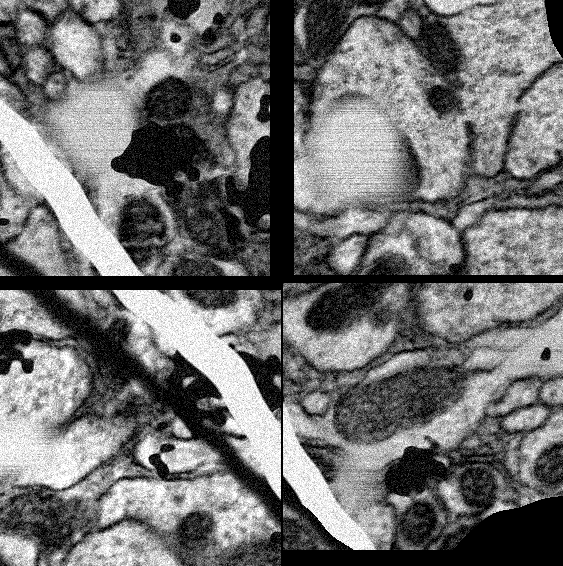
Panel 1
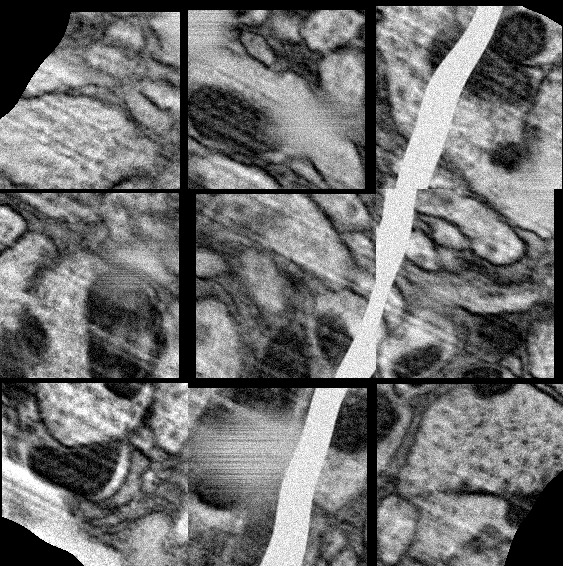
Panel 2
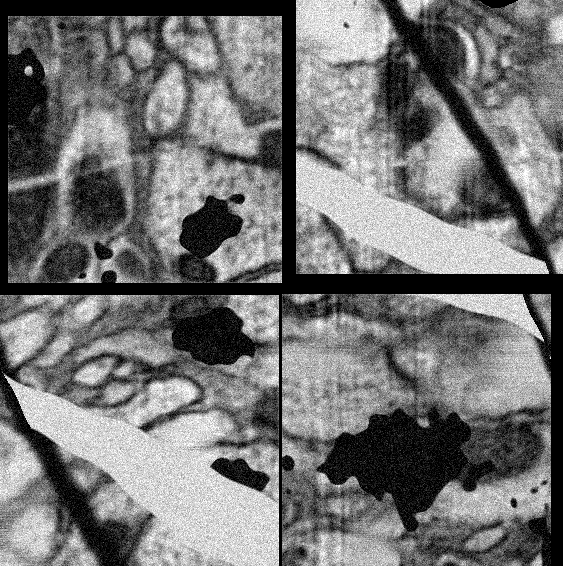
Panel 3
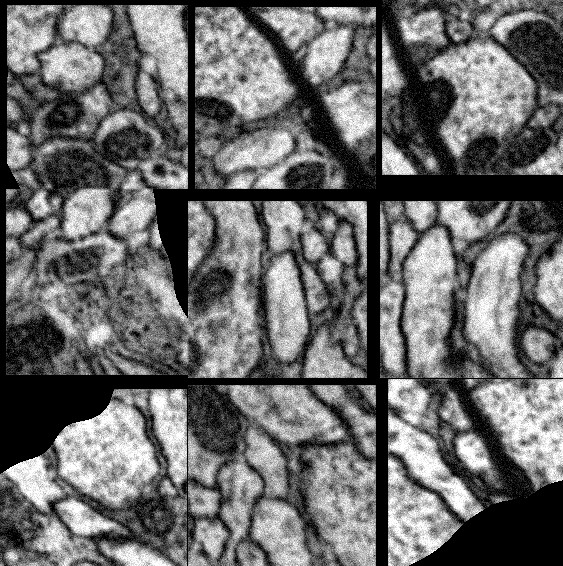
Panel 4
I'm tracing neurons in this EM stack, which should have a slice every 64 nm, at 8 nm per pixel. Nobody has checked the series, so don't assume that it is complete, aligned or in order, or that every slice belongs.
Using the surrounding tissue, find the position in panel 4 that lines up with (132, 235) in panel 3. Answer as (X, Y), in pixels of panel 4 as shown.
(280, 127)

